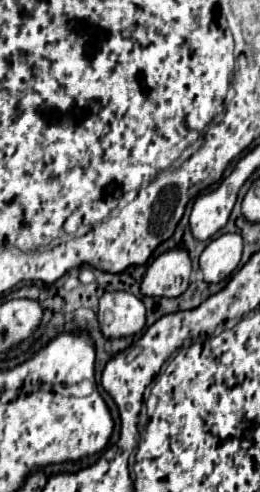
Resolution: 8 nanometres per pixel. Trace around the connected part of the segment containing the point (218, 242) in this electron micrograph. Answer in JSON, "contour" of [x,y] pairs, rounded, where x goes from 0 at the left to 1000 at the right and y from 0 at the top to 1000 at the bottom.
{"contour":[[[850,476],[812,488],[765,524],[788,573],[842,573],[888,561],[927,528],[935,488],[927,476]]]}

